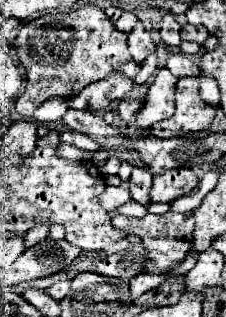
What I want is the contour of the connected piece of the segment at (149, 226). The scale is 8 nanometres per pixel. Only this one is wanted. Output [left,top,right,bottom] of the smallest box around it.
[112,212,194,274]

